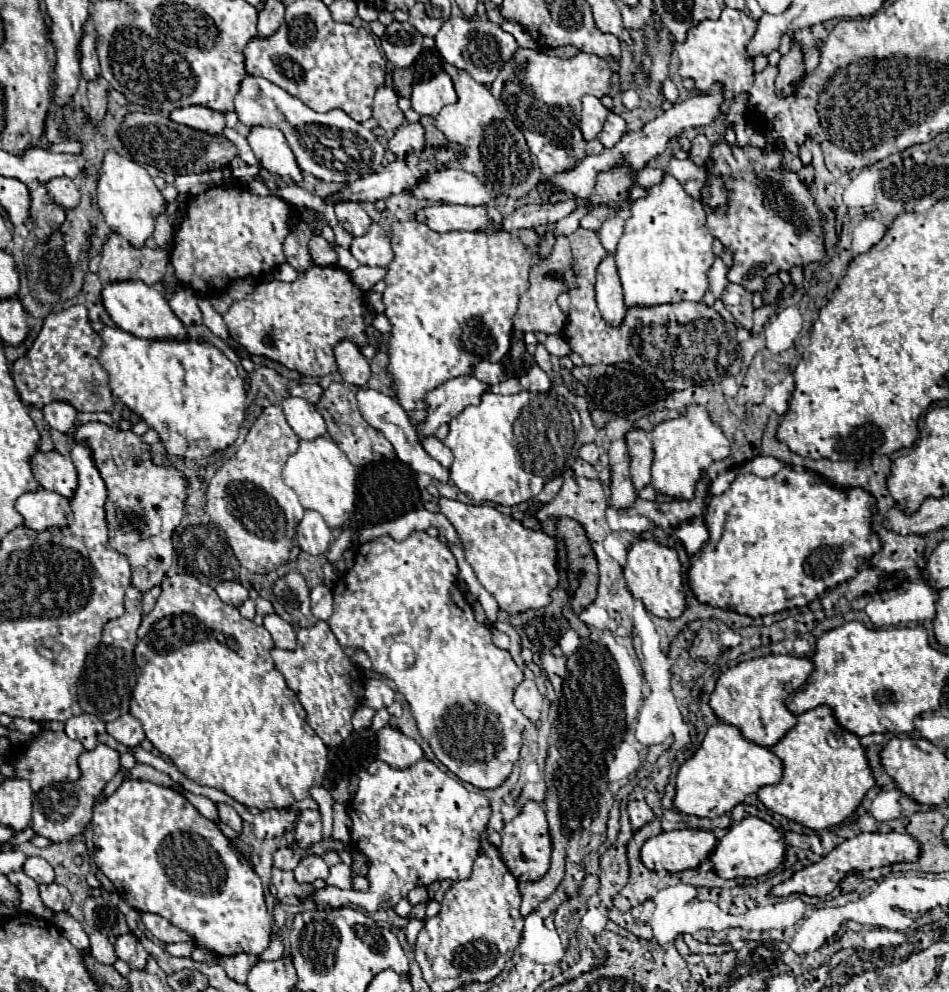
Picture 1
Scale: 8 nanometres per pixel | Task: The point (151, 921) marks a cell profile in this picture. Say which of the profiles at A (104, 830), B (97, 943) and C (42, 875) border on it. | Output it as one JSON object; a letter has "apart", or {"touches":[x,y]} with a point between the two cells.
{"A":{"touches":[169,923]},"B":"apart","C":"apart"}

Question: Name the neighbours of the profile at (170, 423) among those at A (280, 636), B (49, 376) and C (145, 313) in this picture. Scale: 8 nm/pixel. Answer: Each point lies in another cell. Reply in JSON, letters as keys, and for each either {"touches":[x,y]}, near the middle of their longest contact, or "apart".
{"A":"apart","B":{"touches":[105,369]},"C":{"touches":[149,338]}}

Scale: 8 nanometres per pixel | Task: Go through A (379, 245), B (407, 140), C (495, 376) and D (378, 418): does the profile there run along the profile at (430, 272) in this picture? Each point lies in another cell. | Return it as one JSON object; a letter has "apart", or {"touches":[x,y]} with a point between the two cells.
{"A":{"touches":[392,250]},"B":"apart","C":{"touches":[482,361]},"D":{"touches":[404,410]}}

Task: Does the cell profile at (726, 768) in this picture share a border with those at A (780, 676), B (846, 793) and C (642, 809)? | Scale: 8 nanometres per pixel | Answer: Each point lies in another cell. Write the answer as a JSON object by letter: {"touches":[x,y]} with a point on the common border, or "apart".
{"A":{"touches":[743,736]},"B":{"touches":[782,771]},"C":"apart"}

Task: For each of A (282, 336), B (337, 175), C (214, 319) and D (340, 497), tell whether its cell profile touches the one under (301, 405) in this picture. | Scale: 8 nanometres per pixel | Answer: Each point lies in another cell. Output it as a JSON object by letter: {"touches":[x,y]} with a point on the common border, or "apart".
{"A":"apart","B":"apart","C":"apart","D":{"touches":[312,438]}}

